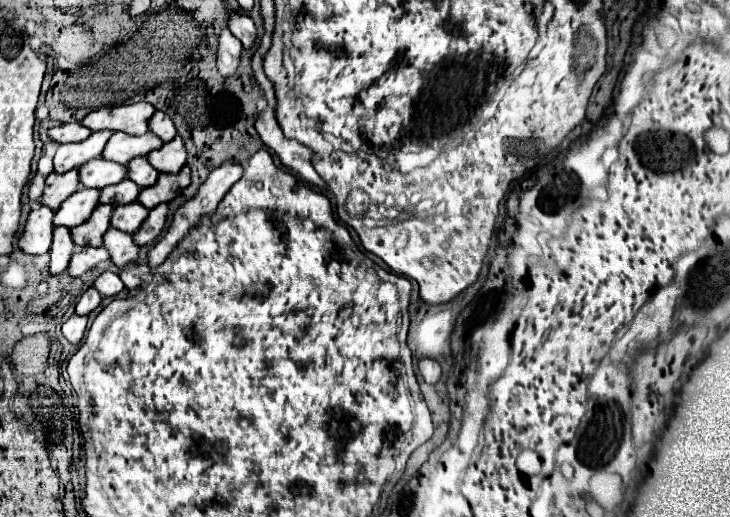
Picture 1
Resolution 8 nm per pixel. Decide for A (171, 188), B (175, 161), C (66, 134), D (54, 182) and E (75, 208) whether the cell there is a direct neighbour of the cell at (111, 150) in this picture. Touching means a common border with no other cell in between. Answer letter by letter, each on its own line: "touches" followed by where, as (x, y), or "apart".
A: apart
B: touches (154, 149)
C: apart
D: apart
E: apart

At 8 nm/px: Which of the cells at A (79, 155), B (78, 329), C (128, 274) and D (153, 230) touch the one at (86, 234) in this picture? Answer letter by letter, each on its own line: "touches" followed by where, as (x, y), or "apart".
A: apart
B: apart
C: apart
D: apart

